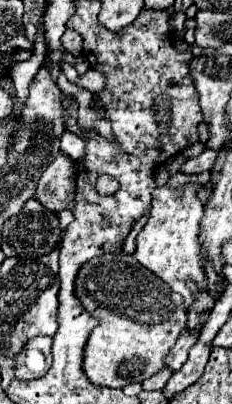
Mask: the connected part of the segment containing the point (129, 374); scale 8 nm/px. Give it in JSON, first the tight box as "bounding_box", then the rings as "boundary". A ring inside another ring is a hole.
{"bounding_box":[76,254,186,388],"boundary":[[[102,254],[86,262],[76,276],[76,298],[100,320],[84,346],[84,374],[96,386],[124,388],[130,382],[144,382],[164,368],[164,358],[186,324],[182,296],[138,264],[132,254]]]}

